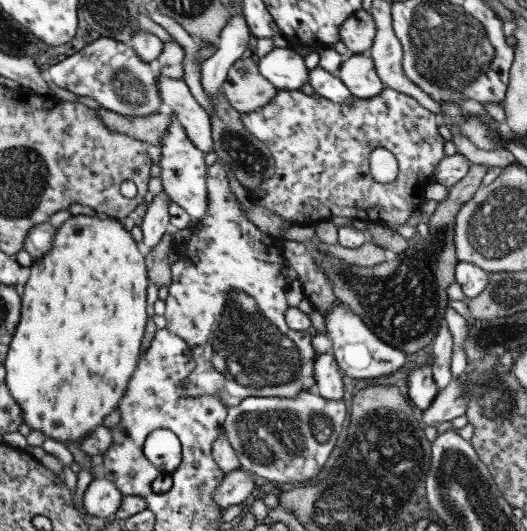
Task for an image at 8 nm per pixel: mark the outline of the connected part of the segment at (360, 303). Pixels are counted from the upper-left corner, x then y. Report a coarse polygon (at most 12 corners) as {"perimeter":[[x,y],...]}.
{"perimeter":[[487,166],[428,217],[428,237],[370,267],[307,244],[338,302],[391,348],[435,338],[458,261],[461,204]]}

